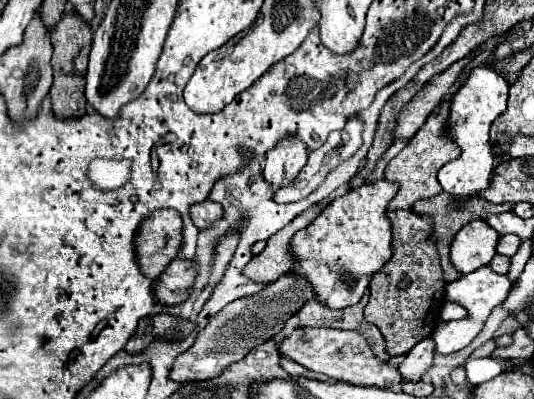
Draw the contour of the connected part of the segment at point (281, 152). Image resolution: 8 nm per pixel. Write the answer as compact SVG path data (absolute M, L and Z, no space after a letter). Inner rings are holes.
M289 137L277 143L275 149L271 149L265 157L263 177L273 187L285 187L291 185L297 177L297 173L307 163L307 149L297 137Z

